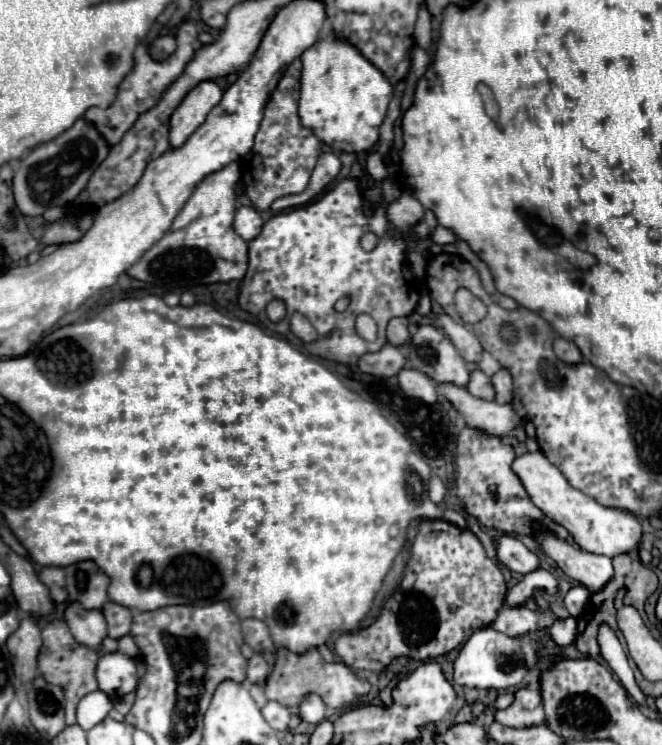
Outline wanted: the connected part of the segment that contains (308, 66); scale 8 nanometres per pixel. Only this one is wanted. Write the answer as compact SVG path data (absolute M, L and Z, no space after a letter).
M340 38L318 40L302 54L300 122L338 152L366 152L378 142L378 128L392 100L392 84L352 44Z

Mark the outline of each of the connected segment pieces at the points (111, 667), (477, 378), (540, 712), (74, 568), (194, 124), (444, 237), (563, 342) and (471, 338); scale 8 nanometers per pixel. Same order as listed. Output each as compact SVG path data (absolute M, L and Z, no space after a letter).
M110 652L100 656L96 662L96 682L100 684L100 690L112 700L120 700L122 696L134 692L138 684L134 658L122 652Z
M472 370L470 380L466 384L466 390L482 400L494 400L494 388L490 384L490 378L482 370Z
M520 688L514 694L514 702L498 710L496 722L508 726L508 728L528 728L532 724L544 724L544 708L542 708L542 696L538 690Z
M92 560L70 564L64 568L64 572L70 600L82 602L82 606L88 610L100 610L104 606L104 602L108 600L106 590L110 580Z
M204 80L192 88L170 118L170 144L182 146L186 138L206 120L208 112L220 102L222 88L214 80Z
M436 226L434 232L432 232L432 236L430 236L430 240L432 240L432 246L430 246L432 254L438 254L438 252L442 252L442 246L446 246L446 244L454 244L454 242L458 240L458 236L456 236L450 228Z
M556 338L554 340L554 352L566 364L576 364L576 362L582 362L584 360L584 356L576 348L576 344L570 342L570 340L566 340L566 338Z
M440 314L440 328L448 334L448 338L452 340L452 344L456 346L456 350L460 352L460 356L466 362L480 362L484 350L482 350L478 338L470 330L466 330L462 324L456 324L446 314Z

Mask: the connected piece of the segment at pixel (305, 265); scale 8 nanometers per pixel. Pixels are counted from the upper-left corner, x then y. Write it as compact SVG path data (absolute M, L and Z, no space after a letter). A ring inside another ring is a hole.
M342 180L322 198L272 216L260 236L248 242L248 272L238 284L238 304L268 330L282 334L288 342L302 346L310 354L352 366L362 354L378 352L386 344L386 324L390 318L408 316L418 304L416 288L408 288L414 276L404 262L404 250L406 244L390 236L386 208L376 206L374 214L366 216L358 182ZM368 232L380 238L378 246L370 252L360 244L360 238ZM342 296L348 296L350 304L344 312L336 314L334 304ZM272 300L286 304L286 318L280 322L270 322L264 312ZM294 312L310 320L320 340L304 344L292 334L290 316ZM360 312L368 312L378 324L378 338L374 342L366 342L354 332L354 320Z

